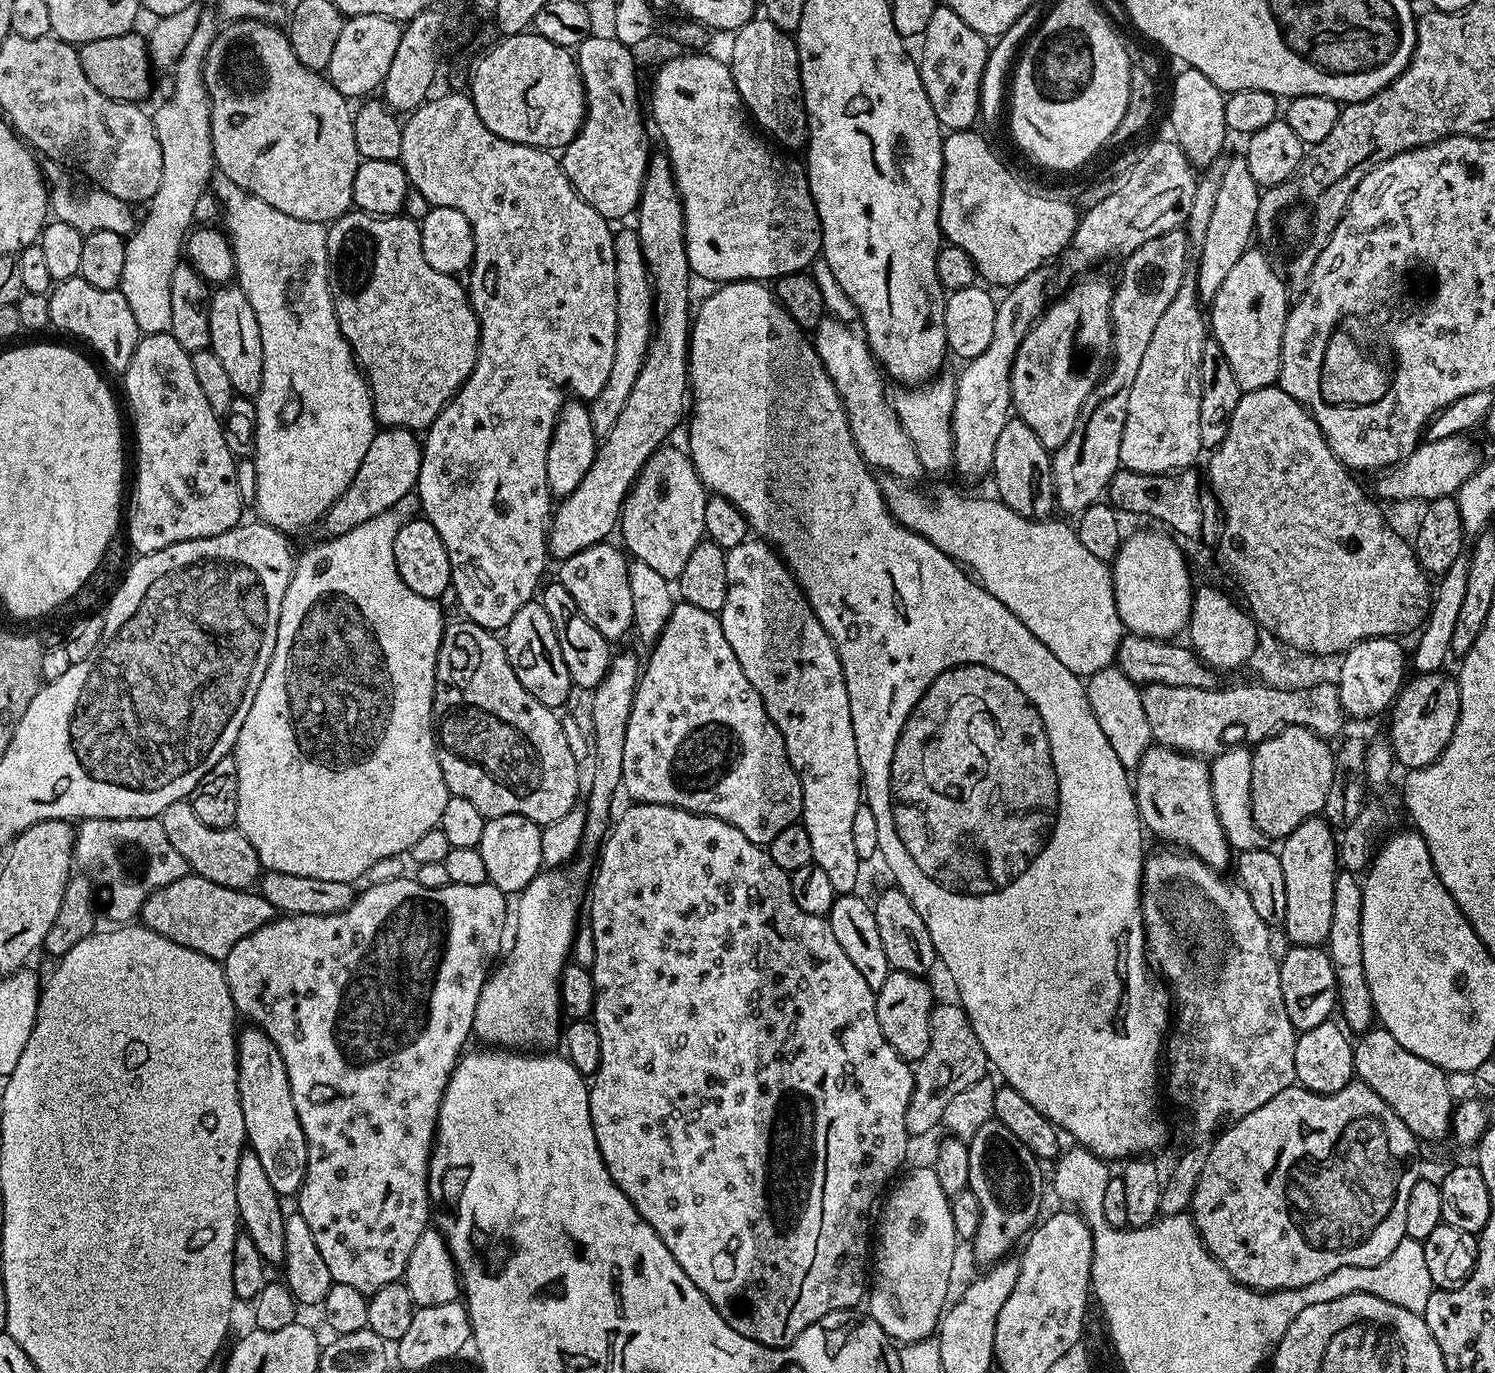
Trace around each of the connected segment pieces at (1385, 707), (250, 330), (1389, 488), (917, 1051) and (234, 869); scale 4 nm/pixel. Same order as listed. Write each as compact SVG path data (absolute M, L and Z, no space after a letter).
M1379 636L1373 640L1359 640L1343 653L1341 660L1344 661L1340 664L1340 680L1338 679L1336 689L1345 717L1376 716L1379 712L1387 713L1391 709L1406 680L1406 652L1400 649L1400 643L1396 638Z
M220 286L211 293L208 309L210 347L222 361L232 383L233 393L255 398L262 386L262 334L258 330L258 318L254 318L254 306L250 306L239 286Z
M1462 435L1422 442L1405 458L1403 464L1397 464L1375 477L1375 495L1385 496L1388 502L1406 498L1429 501L1443 496L1455 497L1462 482L1466 482L1466 478L1470 478L1478 467L1476 448L1468 439L1467 435Z
M892 970L876 992L876 1013L878 1026L882 1026L882 1038L886 1038L896 1053L909 1062L922 1059L926 1050L930 1050L930 1014L934 999L928 982L925 977Z
M187 799L170 802L170 806L166 806L166 810L162 810L158 818L162 822L162 830L166 830L166 838L170 838L174 850L178 850L182 858L186 858L189 869L195 875L210 878L210 882L218 882L218 886L245 890L251 889L259 881L262 858L240 833L239 828L206 826L206 822L201 822L198 814L194 814Z

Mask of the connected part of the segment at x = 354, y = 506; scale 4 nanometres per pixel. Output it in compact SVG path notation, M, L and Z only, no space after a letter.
M381 427L370 442L370 450L366 450L366 458L362 458L350 486L346 486L339 498L328 505L322 517L322 525L328 531L325 533L329 537L341 536L402 502L402 498L416 487L423 453L421 437L411 428Z

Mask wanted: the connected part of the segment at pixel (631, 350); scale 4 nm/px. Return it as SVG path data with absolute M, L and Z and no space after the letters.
M617 231L614 236L614 258L616 259L616 345L614 346L613 365L610 366L610 376L606 378L606 386L590 401L592 425L597 438L603 438L614 426L614 418L622 414L622 406L630 394L630 386L634 386L634 378L638 378L638 370L648 352L648 341L652 338L654 327L654 309L652 307L652 281L648 279L648 267L644 264L640 240L635 231Z

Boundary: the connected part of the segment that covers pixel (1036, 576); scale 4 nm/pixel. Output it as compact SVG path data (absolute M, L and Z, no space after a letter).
M884 478L880 480L880 493L884 495L890 514L904 528L926 538L942 554L963 566L1006 610L1010 610L1070 670L1081 678L1094 675L1096 671L1114 664L1116 652L1126 629L1114 598L1112 569L1105 561L1094 558L1078 538L1071 523L1063 524L1057 518L1031 520L1006 506L999 498L987 500L984 496L963 496L952 488L940 488L933 496L919 492L911 483Z

